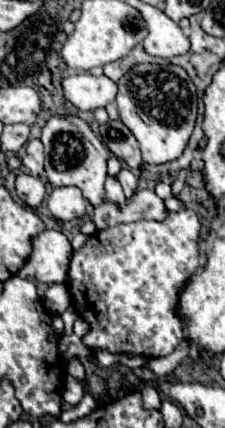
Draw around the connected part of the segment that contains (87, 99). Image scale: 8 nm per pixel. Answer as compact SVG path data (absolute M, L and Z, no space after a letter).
M90 73L70 75L62 81L66 99L82 111L96 111L116 99L116 83L106 75L92 77Z

